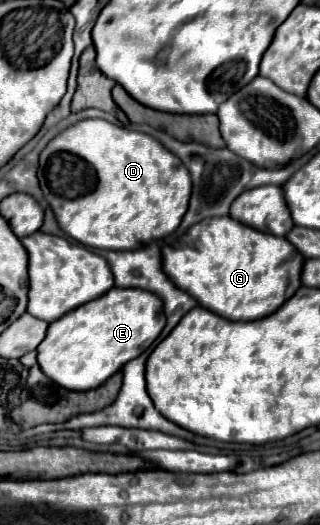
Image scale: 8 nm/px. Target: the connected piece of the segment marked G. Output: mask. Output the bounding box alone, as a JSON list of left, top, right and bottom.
[162,216,304,320]

